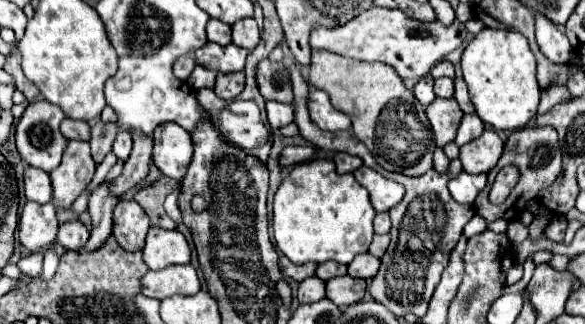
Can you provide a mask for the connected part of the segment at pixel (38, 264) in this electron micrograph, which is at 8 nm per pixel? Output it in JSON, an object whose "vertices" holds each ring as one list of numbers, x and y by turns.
{"vertices":[[42,251,30,253,30,255,22,257,22,259,18,261,20,271,22,271,24,275,28,275,28,277,40,277,40,275,42,275,42,257,44,257]]}

